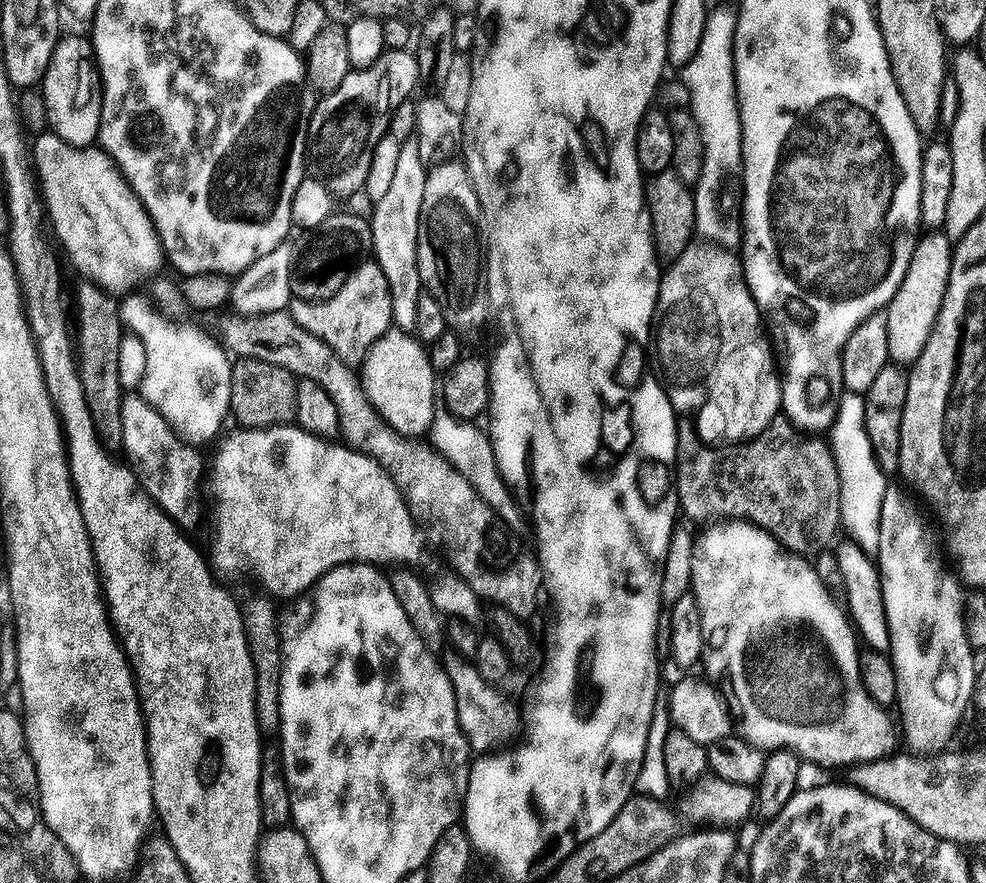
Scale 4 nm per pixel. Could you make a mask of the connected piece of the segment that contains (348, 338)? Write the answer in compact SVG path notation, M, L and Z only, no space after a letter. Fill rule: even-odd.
M368 260L361 264L348 277L342 290L334 298L324 301L309 301L294 298L288 307L288 311L300 326L323 341L337 359L343 361L348 367L358 368L366 361L366 357L374 345L393 327L392 304L393 298L390 286L383 268L377 261Z

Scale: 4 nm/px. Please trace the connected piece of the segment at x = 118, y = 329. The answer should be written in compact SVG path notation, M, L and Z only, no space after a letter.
M84 280L78 288L78 324L80 330L76 332L76 344L78 347L78 367L80 376L83 379L83 388L86 390L87 405L90 406L92 417L95 420L96 429L99 431L100 440L108 450L114 454L123 449L123 416L122 404L124 391L122 389L123 375L114 362L122 346L122 334L124 327L120 316L120 305L118 298L100 288L98 285Z

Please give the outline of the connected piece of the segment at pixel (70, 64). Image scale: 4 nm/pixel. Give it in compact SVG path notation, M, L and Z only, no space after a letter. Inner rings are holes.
M66 36L57 41L42 79L43 88L51 129L76 148L93 147L100 136L104 98L94 43L89 37Z

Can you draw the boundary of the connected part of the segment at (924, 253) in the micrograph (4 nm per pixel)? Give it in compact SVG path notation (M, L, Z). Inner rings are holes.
M936 230L919 241L912 255L910 268L898 294L888 305L889 354L895 363L911 366L916 363L922 350L928 345L930 334L940 317L942 302L952 273L954 244L943 231Z

